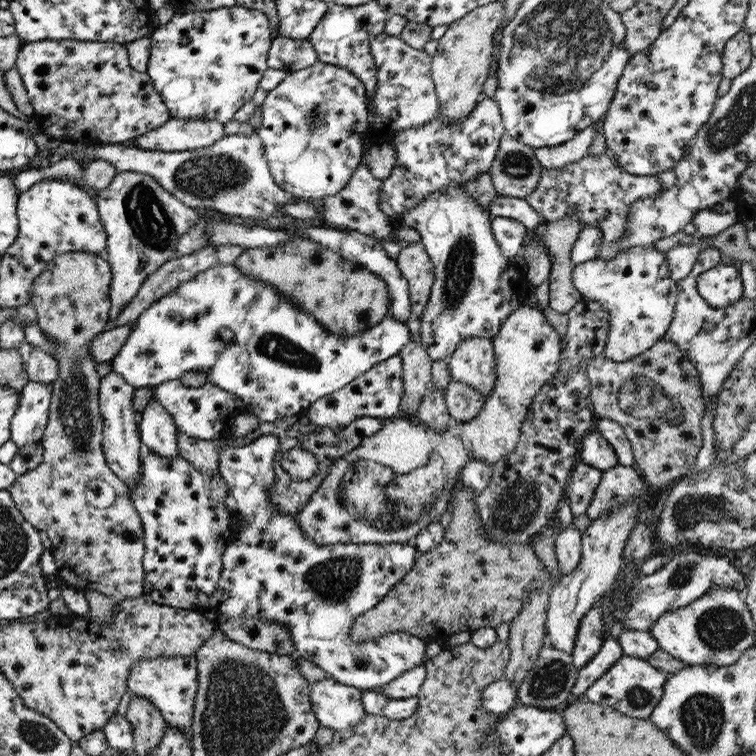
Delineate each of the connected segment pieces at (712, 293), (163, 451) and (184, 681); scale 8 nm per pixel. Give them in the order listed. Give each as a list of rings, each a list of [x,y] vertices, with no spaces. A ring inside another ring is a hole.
[[[724,261],[697,278],[697,291],[714,308],[735,306],[743,297],[743,280],[735,262]]]
[[[156,400],[150,401],[138,417],[140,440],[145,449],[162,456],[176,458],[178,453],[178,428],[166,409]]]
[[[177,656],[176,658],[143,658],[135,662],[128,675],[128,689],[136,697],[149,700],[160,711],[167,726],[185,732],[191,740],[195,697],[198,689],[197,658]]]

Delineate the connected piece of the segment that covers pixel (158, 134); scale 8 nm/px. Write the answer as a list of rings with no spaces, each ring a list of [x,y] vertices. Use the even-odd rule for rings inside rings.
[[[171,116],[157,129],[145,132],[132,143],[140,150],[180,152],[206,148],[224,135],[224,125],[217,120]]]

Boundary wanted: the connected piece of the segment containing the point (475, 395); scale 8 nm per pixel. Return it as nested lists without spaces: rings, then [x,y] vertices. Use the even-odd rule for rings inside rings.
[[[450,381],[444,393],[449,416],[456,423],[476,418],[485,401],[479,390],[460,381]]]

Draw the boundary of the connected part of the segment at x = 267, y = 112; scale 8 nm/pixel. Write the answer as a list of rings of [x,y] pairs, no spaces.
[[[317,62],[309,68],[304,68],[296,73],[292,72],[286,76],[286,79],[282,80],[280,84],[276,85],[264,99],[261,104],[260,116],[261,124],[256,128],[256,134],[262,139],[264,147],[264,156],[266,157],[271,175],[274,177],[276,184],[280,185],[286,192],[293,194],[297,201],[301,199],[322,199],[326,196],[334,196],[338,194],[348,181],[352,178],[356,167],[363,162],[363,148],[365,147],[363,142],[363,134],[370,128],[369,118],[369,106],[368,97],[365,91],[365,86],[356,76],[352,75],[352,72],[348,69],[334,66],[334,64],[324,64],[323,62]]]

